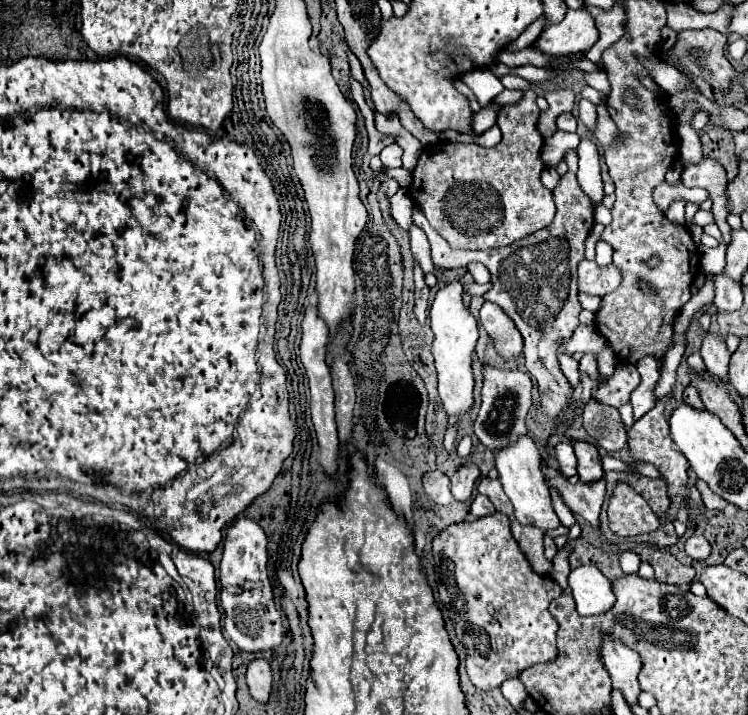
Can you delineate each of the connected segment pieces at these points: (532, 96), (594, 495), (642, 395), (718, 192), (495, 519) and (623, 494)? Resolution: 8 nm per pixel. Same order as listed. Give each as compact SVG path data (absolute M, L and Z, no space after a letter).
M533 89L529 91L523 91L523 97L519 103L515 105L505 105L501 107L499 111L499 117L497 117L497 125L499 129L503 131L503 139L499 145L495 145L493 149L485 149L485 147L479 147L479 145L465 145L465 143L437 143L437 145L429 145L423 149L419 161L417 161L417 167L413 169L413 181L409 185L409 195L413 201L417 201L417 205L421 207L421 211L425 213L425 217L429 219L431 227L435 227L435 231L449 243L451 249L489 249L489 247L507 247L507 245L513 245L515 241L519 241L521 237L527 237L538 230L548 227L556 214L556 207L553 201L552 191L545 189L539 181L539 173L543 171L543 163L539 159L539 149L543 145L543 139L539 137L539 131L537 131L537 117L539 117L539 107L535 105L535 99L537 99L537 93Z
M547 463L541 465L541 471L545 475L547 485L561 495L563 503L569 507L571 513L585 517L593 527L599 525L599 511L601 511L601 505L605 501L605 491L607 491L605 479L573 485Z
M641 381L641 385L631 393L631 405L633 405L633 419L641 419L647 411L653 409L653 405L657 405L657 397L655 397L655 387L659 381Z
M703 159L699 165L683 167L681 179L685 187L703 187L709 191L709 197L715 207L715 223L725 233L725 229L731 229L727 223L727 201L725 201L725 169L713 161Z
M495 513L495 515L487 515L487 517L481 517L481 519L475 519L475 521L463 521L463 523L455 523L455 525L449 525L445 531L441 531L435 539L433 539L433 557L435 557L435 567L437 567L437 573L447 573L443 583L447 589L453 589L453 615L455 615L455 621L461 621L463 623L463 643L467 647L467 673L469 673L469 679L475 687L479 689L495 689L495 687L501 687L503 681L507 679L513 679L513 677L519 677L519 673L523 673L523 669L527 669L529 665L537 665L537 663L549 663L549 661L555 661L557 659L557 619L549 613L549 605L555 597L563 595L565 589L561 589L553 577L539 577L539 573L535 573L529 565L529 561L525 559L525 555L521 553L521 549L517 547L511 531L509 531L509 519L503 515L503 513Z
M626 483L616 485L613 497L609 499L607 513L609 529L619 537L651 533L661 525L649 503L637 497L637 493Z

